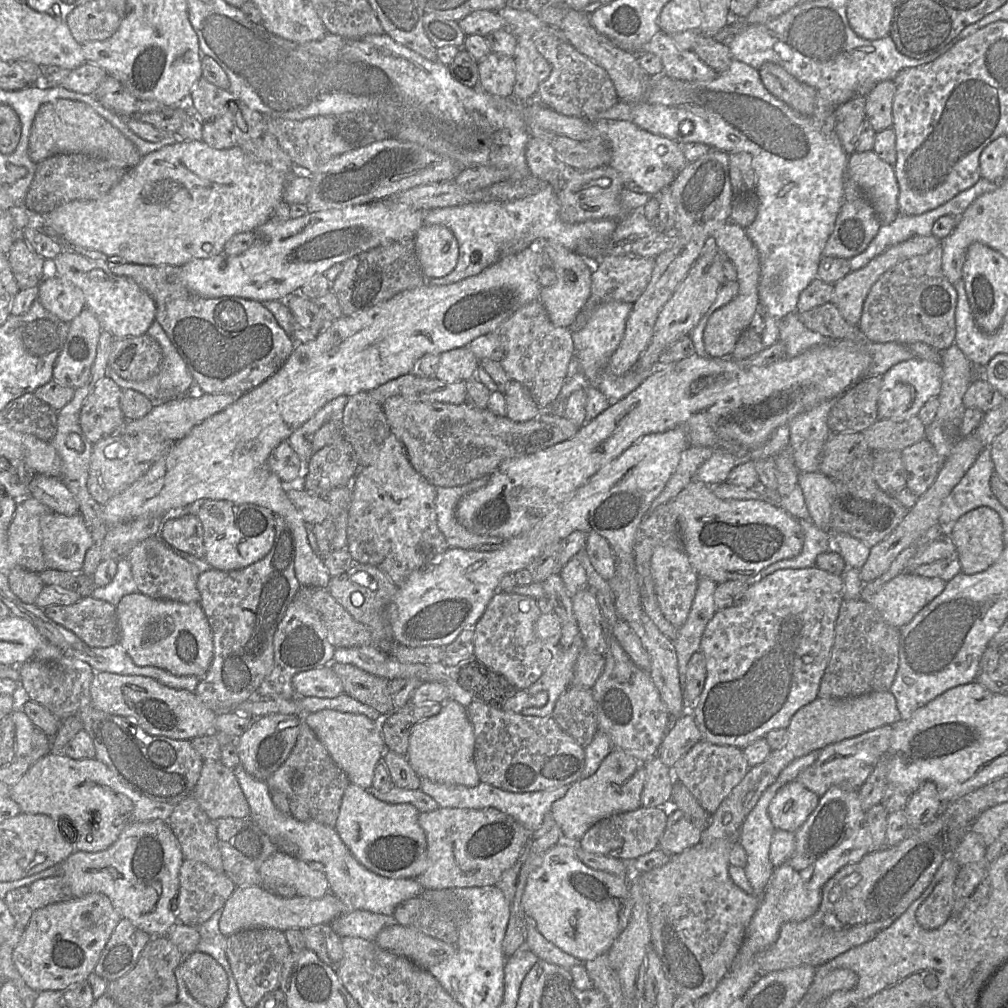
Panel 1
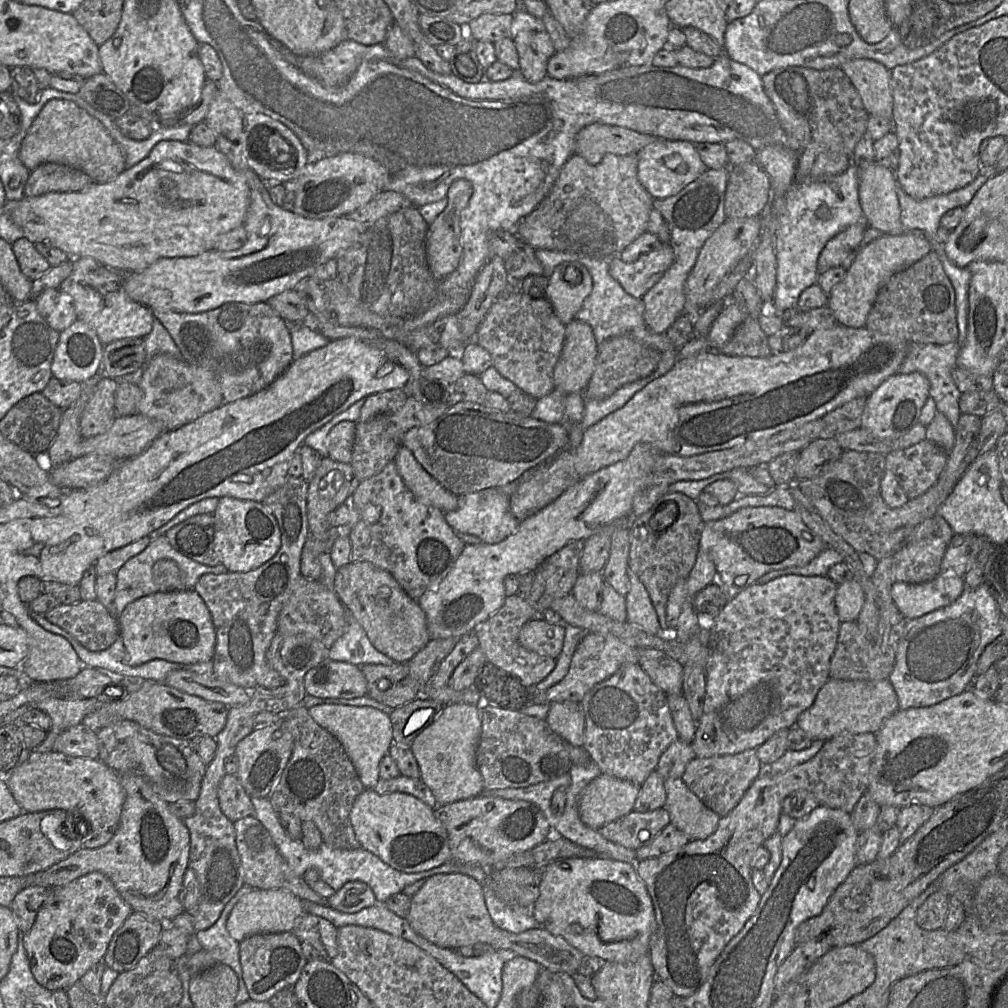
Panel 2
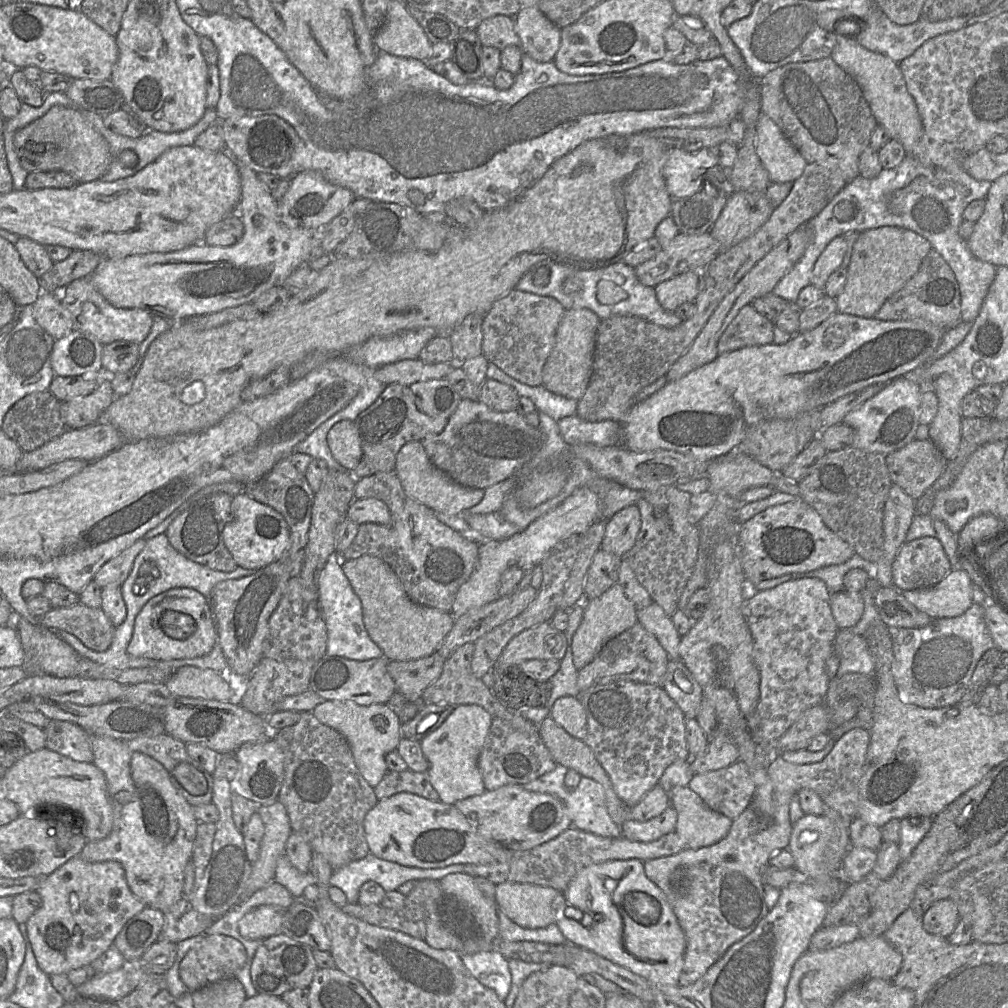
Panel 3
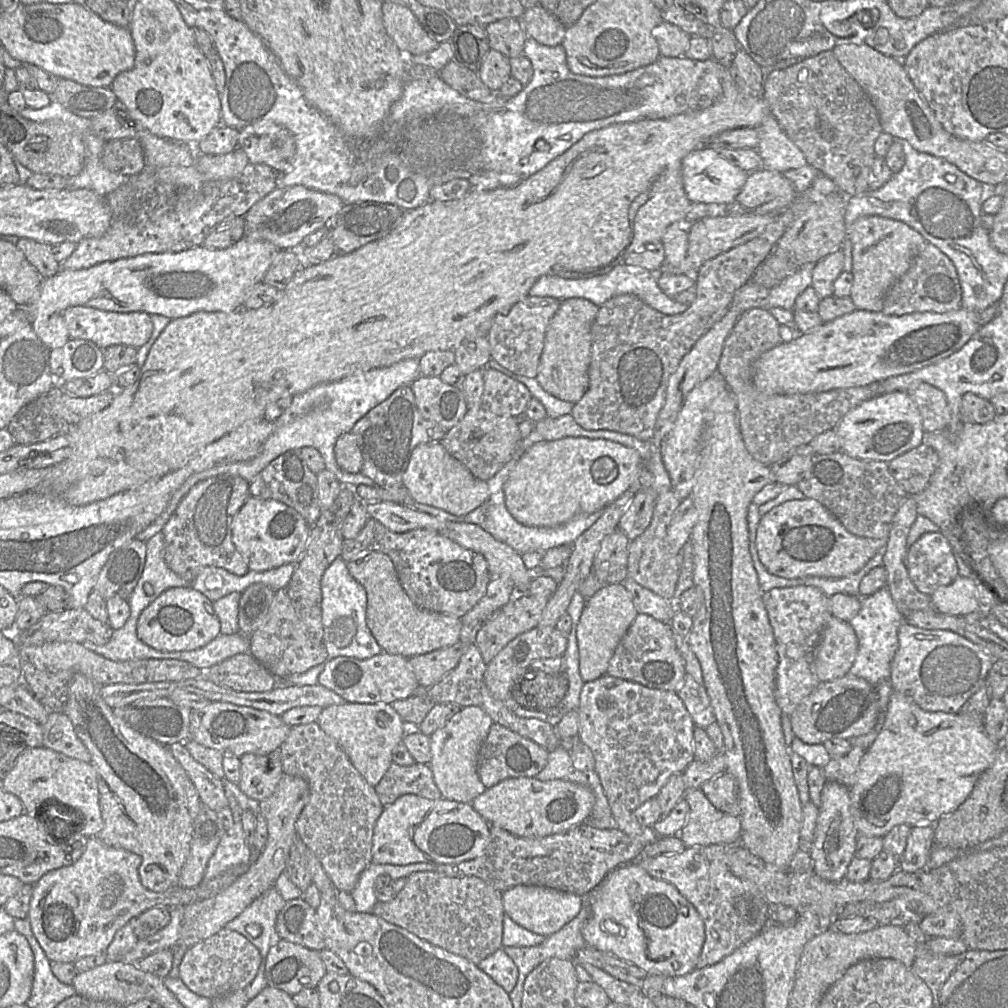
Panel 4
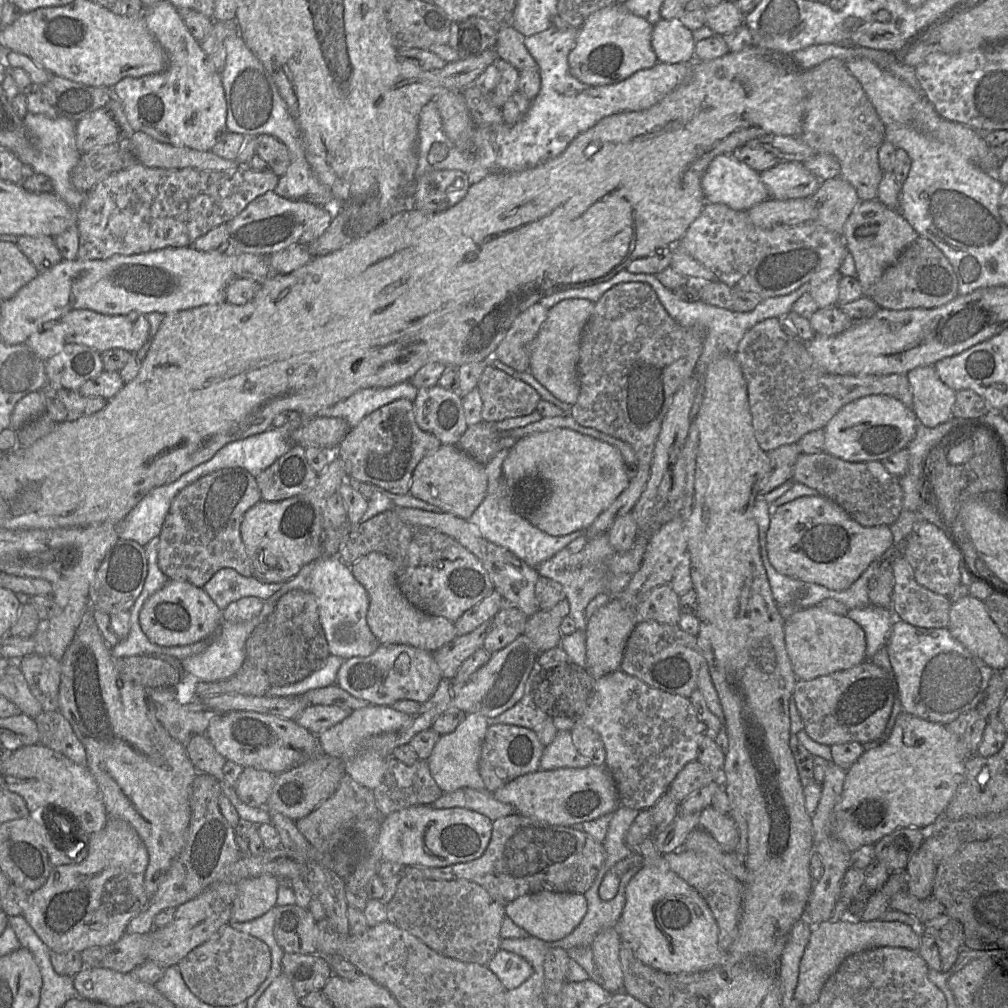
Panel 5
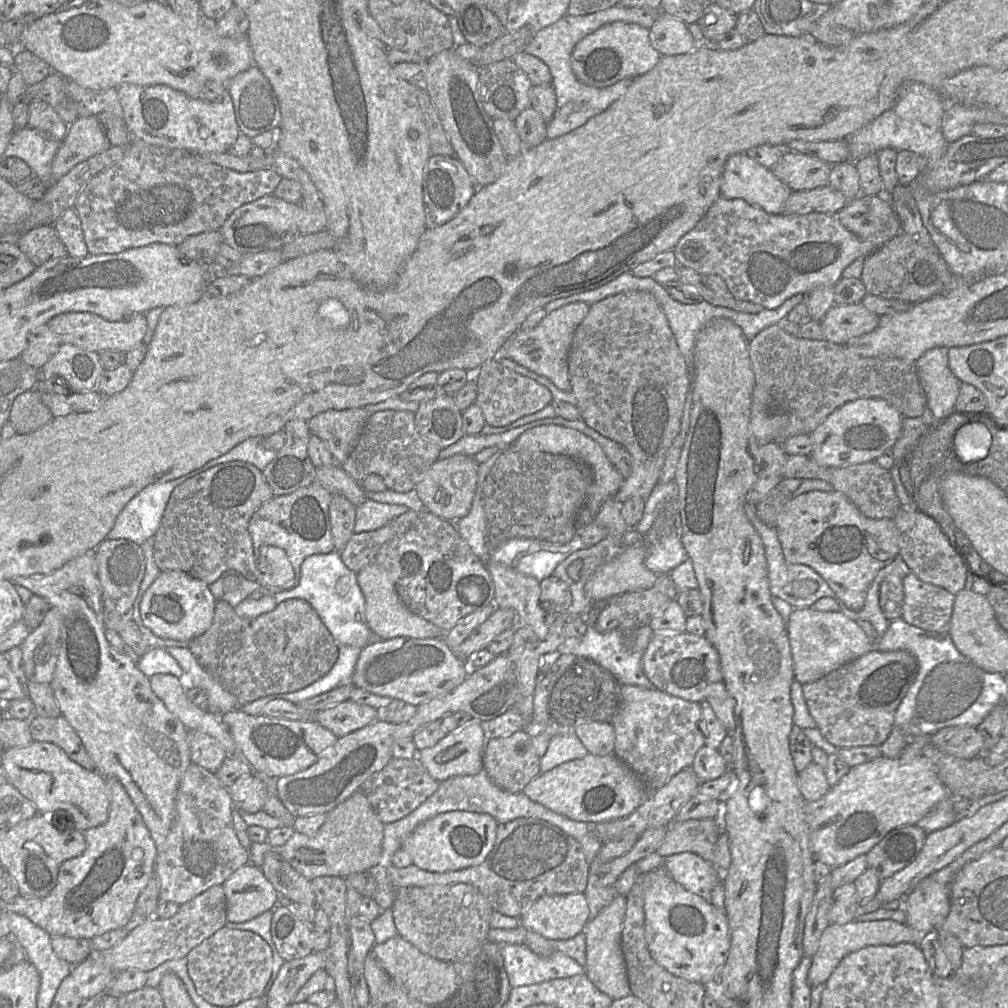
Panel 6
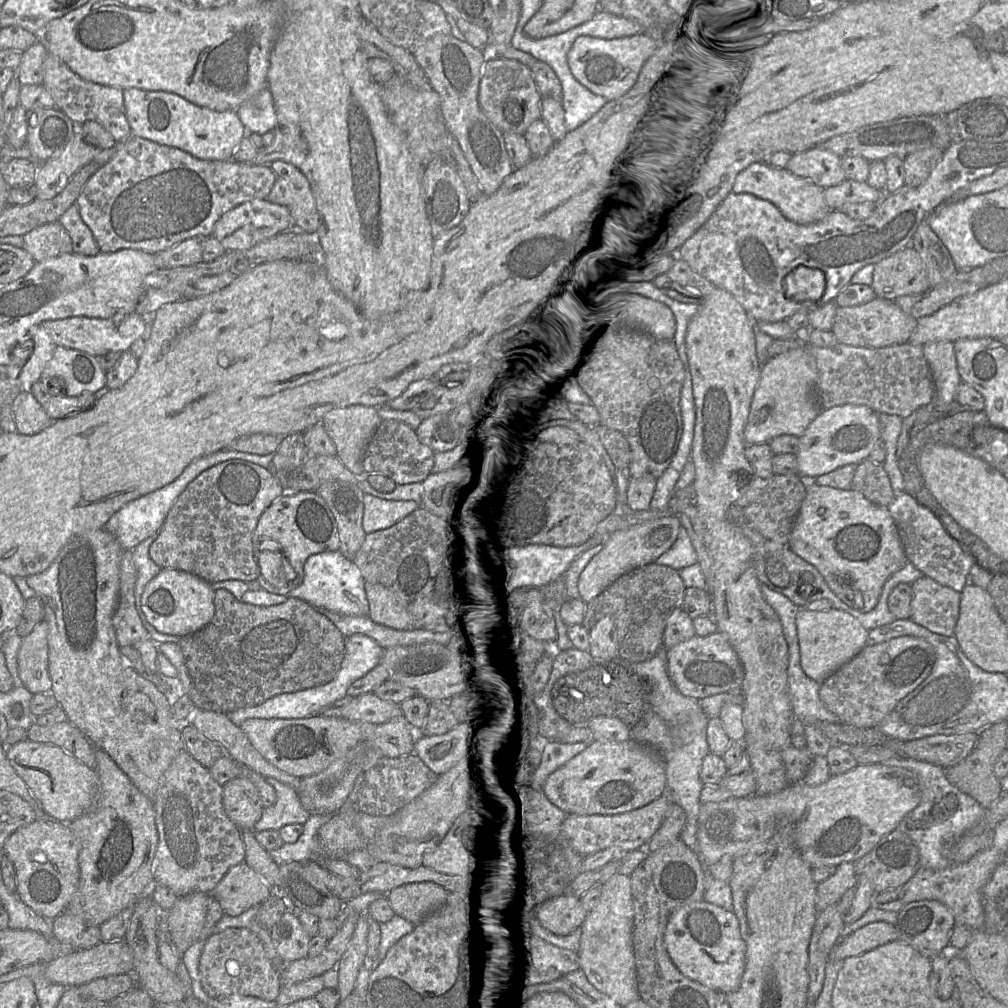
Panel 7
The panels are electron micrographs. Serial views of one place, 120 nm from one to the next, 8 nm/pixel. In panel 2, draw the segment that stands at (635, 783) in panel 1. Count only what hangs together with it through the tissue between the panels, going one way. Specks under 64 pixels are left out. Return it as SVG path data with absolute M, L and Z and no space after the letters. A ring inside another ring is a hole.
M607 774L594 778L580 793L578 811L581 821L598 830L634 810L640 786Z

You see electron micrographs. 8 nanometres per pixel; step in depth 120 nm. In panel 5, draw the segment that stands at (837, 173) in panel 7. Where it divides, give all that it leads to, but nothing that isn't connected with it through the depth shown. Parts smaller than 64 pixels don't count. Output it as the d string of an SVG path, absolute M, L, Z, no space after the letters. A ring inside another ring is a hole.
M778 161L760 173L760 177L767 187L769 197L778 200L808 198L822 182L803 163L790 161Z

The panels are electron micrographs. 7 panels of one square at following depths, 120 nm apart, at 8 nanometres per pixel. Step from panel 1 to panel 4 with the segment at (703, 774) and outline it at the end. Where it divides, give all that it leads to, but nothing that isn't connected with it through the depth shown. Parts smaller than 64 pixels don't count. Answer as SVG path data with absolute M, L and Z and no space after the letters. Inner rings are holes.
M728 772L720 773L701 785L700 790L718 810L740 817L737 784Z

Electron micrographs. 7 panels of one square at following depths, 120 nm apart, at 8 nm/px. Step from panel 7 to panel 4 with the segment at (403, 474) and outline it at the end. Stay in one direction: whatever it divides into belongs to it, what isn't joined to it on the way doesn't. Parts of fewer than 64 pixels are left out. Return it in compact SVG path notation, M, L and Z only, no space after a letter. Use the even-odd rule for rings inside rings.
M410 386L397 388L386 400L359 419L350 431L363 455L360 473L382 487L402 485L403 474L414 448L423 443L440 443L446 432L442 426L422 416Z

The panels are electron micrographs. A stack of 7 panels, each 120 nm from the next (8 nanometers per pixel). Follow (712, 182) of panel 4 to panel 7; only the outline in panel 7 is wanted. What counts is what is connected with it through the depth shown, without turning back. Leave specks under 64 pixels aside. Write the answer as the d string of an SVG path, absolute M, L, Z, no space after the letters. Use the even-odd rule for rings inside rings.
M754 162L740 171L733 182L734 193L750 193L770 201L789 220L797 224L810 224L822 220L831 211L824 200L824 188L796 176L786 168L775 168L765 162Z

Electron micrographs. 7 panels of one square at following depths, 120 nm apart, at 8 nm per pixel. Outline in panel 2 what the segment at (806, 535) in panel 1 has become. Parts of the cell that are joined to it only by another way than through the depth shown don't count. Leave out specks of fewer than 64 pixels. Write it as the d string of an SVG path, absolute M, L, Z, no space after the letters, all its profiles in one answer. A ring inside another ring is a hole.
M826 547L813 560L805 566L792 566L784 569L770 571L760 578L755 583L764 584L774 578L796 574L803 576L827 576L829 569L844 561L841 554L831 547Z

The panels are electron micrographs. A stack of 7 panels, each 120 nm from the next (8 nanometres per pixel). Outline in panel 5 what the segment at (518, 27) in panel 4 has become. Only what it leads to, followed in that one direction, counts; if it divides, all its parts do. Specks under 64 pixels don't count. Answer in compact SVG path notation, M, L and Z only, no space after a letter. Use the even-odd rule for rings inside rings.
M503 23L498 26L494 49L500 59L510 63L518 71L538 70L535 59L525 47L525 38L512 25Z

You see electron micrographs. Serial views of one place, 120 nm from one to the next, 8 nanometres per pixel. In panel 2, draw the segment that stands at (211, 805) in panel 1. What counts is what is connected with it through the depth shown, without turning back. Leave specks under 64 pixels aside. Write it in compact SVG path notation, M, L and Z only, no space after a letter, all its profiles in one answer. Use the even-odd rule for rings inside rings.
M226 774L218 787L218 800L222 813L232 822L254 816L254 806L236 775Z

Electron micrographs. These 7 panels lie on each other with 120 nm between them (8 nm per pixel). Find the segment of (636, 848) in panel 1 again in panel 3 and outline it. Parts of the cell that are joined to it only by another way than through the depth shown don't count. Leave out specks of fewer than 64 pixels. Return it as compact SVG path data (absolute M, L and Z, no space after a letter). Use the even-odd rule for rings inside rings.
M669 806L662 814L648 821L629 819L621 826L621 836L636 842L652 842L674 832L677 824L677 812Z

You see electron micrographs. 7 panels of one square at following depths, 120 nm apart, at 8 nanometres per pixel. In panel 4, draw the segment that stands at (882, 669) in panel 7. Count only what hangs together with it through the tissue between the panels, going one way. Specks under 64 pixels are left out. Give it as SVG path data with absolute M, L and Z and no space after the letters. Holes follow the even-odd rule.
M851 674L821 682L790 716L794 736L807 744L822 744L831 738L851 739L870 732L876 725L879 700L876 688Z

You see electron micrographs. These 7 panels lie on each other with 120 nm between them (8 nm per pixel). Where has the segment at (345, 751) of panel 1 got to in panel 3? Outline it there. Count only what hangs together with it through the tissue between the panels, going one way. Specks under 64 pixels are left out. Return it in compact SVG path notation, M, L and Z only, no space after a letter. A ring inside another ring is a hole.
M325 700L312 710L312 714L345 737L360 774L374 788L388 772L385 756L397 748L401 739L402 723L391 707L388 704L360 705L353 701Z

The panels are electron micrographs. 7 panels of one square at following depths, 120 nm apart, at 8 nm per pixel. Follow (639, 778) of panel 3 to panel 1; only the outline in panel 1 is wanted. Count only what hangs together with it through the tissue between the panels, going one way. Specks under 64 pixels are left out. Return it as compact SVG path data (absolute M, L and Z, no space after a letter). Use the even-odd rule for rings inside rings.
M614 636L609 640L602 675L593 686L592 694L596 705L597 731L609 737L613 749L620 749L642 763L657 756L671 727L671 717L648 672L634 664Z

